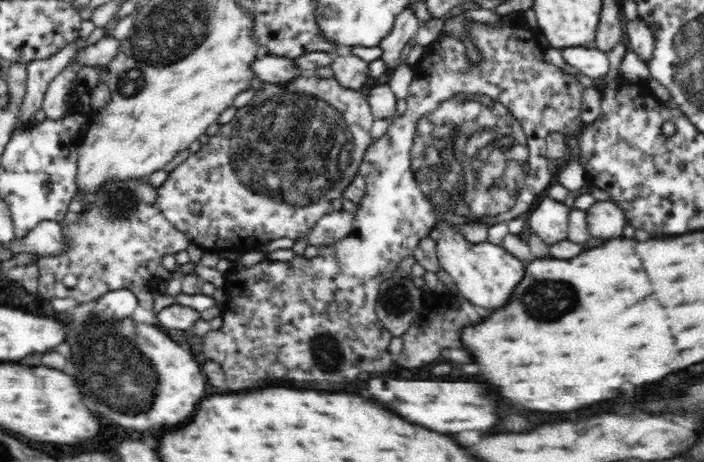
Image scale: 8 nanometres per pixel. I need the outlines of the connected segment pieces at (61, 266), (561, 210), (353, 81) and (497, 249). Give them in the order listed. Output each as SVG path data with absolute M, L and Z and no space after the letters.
M147 178L106 181L94 193L89 207L82 210L84 218L77 218L61 227L63 238L67 240L67 249L62 254L37 258L37 292L46 299L69 297L78 306L99 299L107 292L128 288L138 297L138 305L152 310L160 285L171 278L171 273L162 266L162 256L185 251L191 243L186 234L176 229L163 215L157 200L157 189L148 183Z
M543 196L534 206L528 224L530 228L548 244L554 244L566 238L568 232L568 214L571 208L565 203Z
M338 55L331 64L331 68L334 72L333 77L341 86L350 90L360 91L370 77L368 64L368 62L356 55Z
M440 222L435 229L442 234L437 241L439 265L450 274L458 292L472 304L486 308L486 310L496 310L498 306L504 306L514 286L520 282L522 274L525 273L526 264L522 262L522 259L515 257L501 245L490 241L468 242L460 233L459 227L448 222Z

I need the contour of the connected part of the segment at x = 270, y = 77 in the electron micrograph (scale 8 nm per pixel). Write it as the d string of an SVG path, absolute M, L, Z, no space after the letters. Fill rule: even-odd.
M264 53L256 58L250 67L254 71L254 76L260 78L264 83L288 83L298 76L311 75L311 72L298 67L294 63L294 59Z

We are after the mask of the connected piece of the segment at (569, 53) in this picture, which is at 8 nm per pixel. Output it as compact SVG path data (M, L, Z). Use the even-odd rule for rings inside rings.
M592 46L568 47L561 49L561 51L564 60L572 67L576 67L580 74L600 79L610 70L610 62L606 52Z

